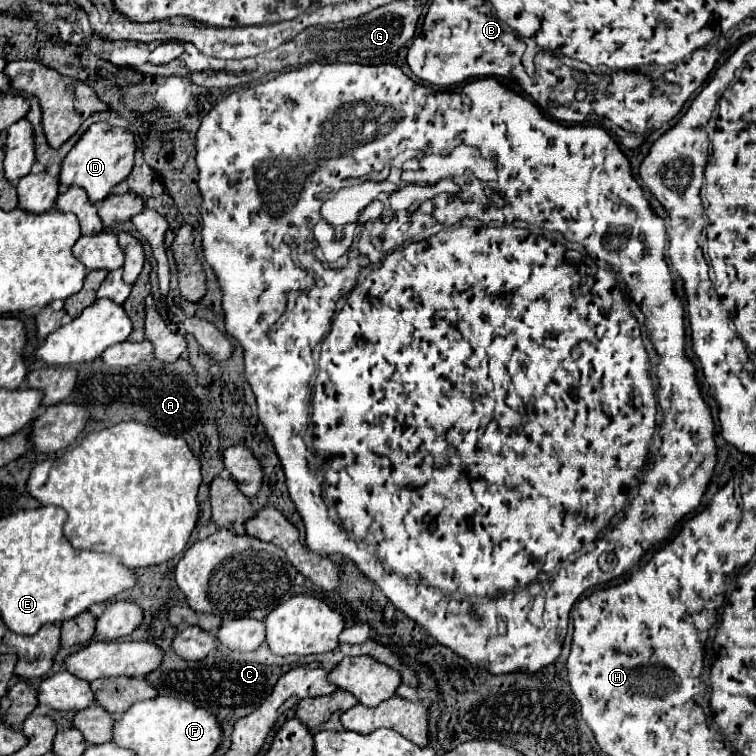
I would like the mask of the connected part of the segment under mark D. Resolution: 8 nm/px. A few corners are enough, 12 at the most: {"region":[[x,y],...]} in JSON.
{"region":[[93,123],[63,159],[61,185],[101,203],[135,161],[135,137]]}

